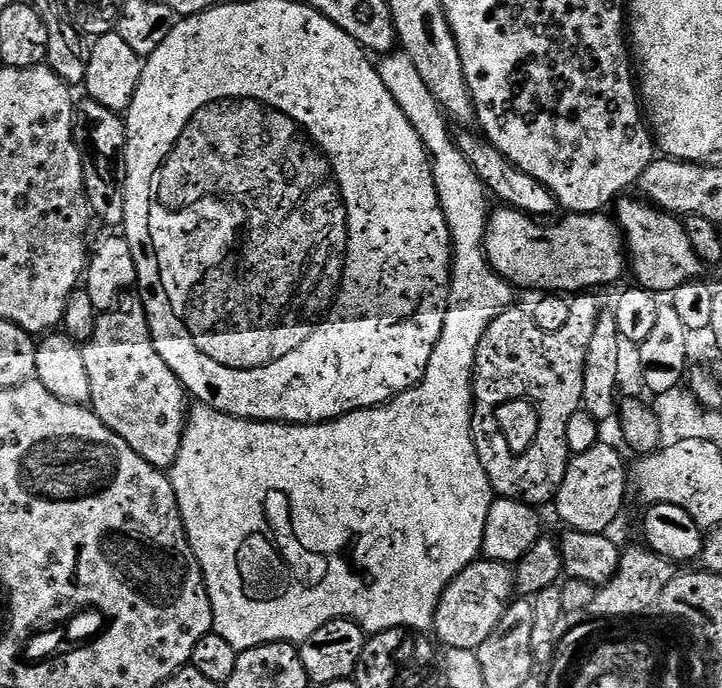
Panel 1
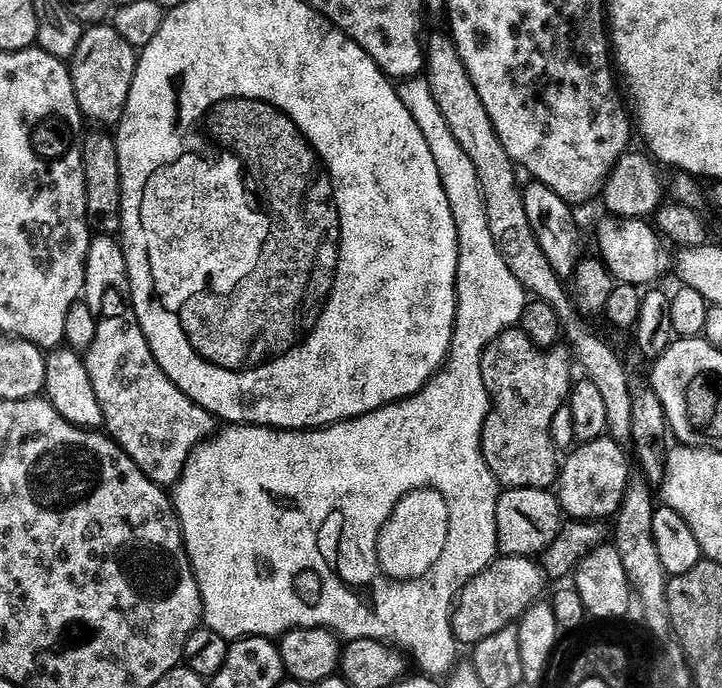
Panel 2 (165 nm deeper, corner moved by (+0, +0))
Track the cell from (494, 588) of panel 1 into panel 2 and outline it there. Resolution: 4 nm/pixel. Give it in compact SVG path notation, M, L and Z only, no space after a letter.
M501 555L493 560L491 566L474 577L456 598L456 607L452 610L452 629L457 641L461 645L474 646L482 642L482 638L490 638L490 634L498 634L498 630L513 627L520 617L526 614L526 610L530 610L530 606L541 603L543 596L540 595L543 594L547 584L550 584L549 573L533 557Z

